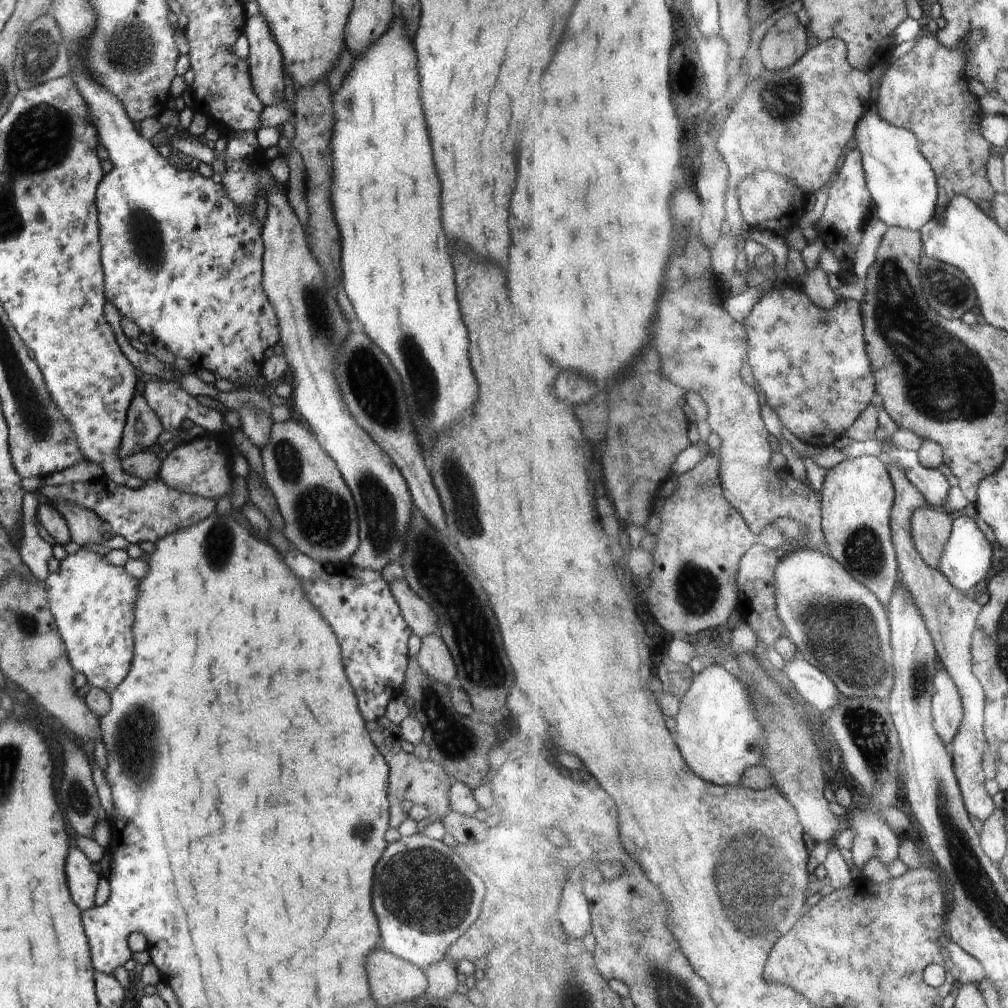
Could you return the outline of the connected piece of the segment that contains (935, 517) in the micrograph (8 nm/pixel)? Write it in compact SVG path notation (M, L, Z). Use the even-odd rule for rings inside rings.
M921 508L914 514L914 540L924 560L932 568L940 569L942 556L948 548L955 520L940 508Z

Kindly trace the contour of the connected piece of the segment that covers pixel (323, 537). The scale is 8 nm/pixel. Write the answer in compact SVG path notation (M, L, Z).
M294 419L273 423L261 457L264 478L285 520L283 534L292 546L319 563L348 562L360 546L356 503L334 460L324 452L313 433Z

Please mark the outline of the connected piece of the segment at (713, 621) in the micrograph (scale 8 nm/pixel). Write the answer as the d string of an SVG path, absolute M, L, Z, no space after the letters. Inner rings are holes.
M708 455L693 469L680 476L677 490L666 499L661 509L661 529L656 546L656 568L652 572L648 589L649 606L657 622L674 637L696 635L726 624L739 610L739 572L744 556L759 542L759 535L730 504L724 494L721 458Z

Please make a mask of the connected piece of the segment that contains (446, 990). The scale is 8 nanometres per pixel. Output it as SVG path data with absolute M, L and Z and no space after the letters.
M449 958L428 966L423 972L428 980L427 992L430 993L430 996L442 1000L442 998L456 994L461 975L458 973L455 963Z

